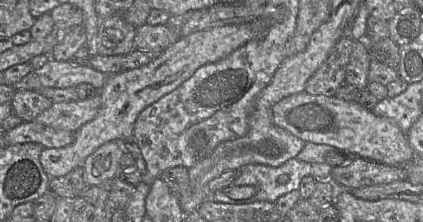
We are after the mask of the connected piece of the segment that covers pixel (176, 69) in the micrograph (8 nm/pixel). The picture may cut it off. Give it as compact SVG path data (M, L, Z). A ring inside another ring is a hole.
M258 18L250 22L197 31L181 37L152 62L137 69L109 75L105 85L98 92L101 97L101 106L96 117L74 133L75 138L70 145L62 148L44 148L40 154L43 170L50 179L62 177L73 169L83 166L86 158L100 146L111 141L126 140L133 135L136 120L145 108L175 90L200 67L227 57L261 35L267 26L268 20Z

